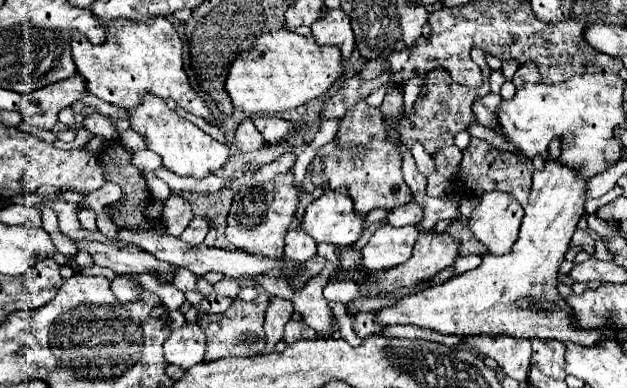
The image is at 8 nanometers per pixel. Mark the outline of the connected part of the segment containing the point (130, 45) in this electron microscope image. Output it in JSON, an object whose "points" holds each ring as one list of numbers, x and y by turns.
{"points":[[151,18,145,22,133,22,133,20,111,20,109,24,103,22,107,42,105,44,91,44,85,36,79,32,73,32,73,60,77,66,77,72,85,76,87,88,93,96,117,104,121,108,135,108,141,104,145,94,159,96,163,100,173,98,177,106,183,110,201,116,205,122,219,126,219,120,213,116,205,100,191,88,187,72,183,68,183,44,173,28,173,24,167,18]]}

